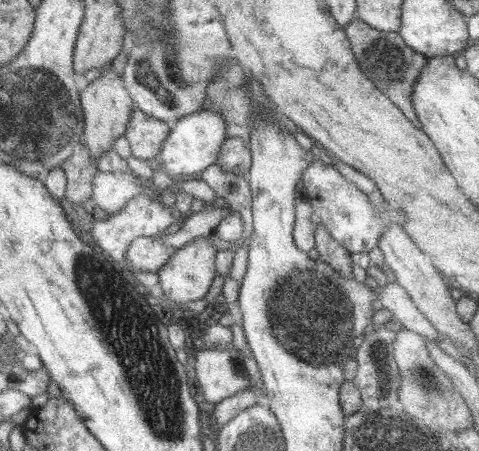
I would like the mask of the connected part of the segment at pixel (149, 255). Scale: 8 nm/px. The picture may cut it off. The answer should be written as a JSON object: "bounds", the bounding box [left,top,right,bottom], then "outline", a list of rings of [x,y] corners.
{"bounds":[119,237,177,272],"outline":[[[137,237],[127,248],[127,253],[124,254],[122,262],[123,266],[119,266],[124,270],[148,270],[149,272],[157,272],[163,263],[174,253],[177,248],[171,248],[166,244],[161,244],[159,238],[152,239],[151,237]]]}

